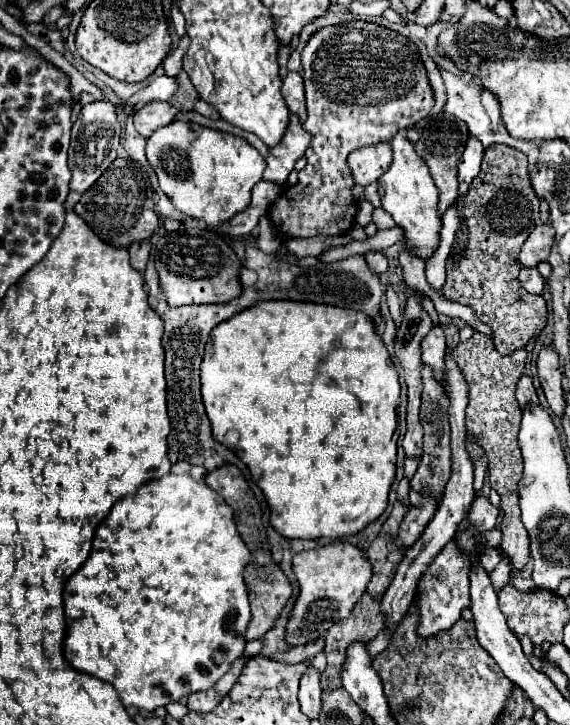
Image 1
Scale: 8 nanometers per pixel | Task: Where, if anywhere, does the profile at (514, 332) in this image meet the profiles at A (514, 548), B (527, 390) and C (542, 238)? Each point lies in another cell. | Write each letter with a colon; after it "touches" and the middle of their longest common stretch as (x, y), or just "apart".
A: touches (501, 353)
B: apart
C: touches (521, 247)

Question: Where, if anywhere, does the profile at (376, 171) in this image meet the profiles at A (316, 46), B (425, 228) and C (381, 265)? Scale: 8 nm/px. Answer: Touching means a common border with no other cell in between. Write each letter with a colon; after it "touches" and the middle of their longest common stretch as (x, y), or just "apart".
A: touches (358, 149)
B: touches (390, 163)
C: apart

